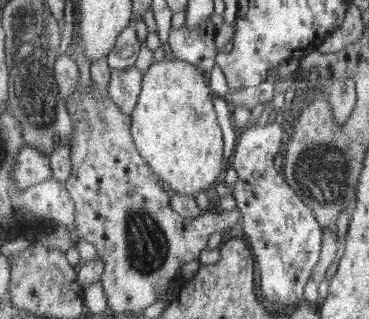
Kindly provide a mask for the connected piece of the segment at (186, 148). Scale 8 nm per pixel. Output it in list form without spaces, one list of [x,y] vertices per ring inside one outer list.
[[[175,54],[170,61],[157,55],[143,77],[141,95],[132,113],[134,141],[161,183],[180,195],[210,191],[229,164],[224,158],[224,137],[212,95],[208,74]]]

